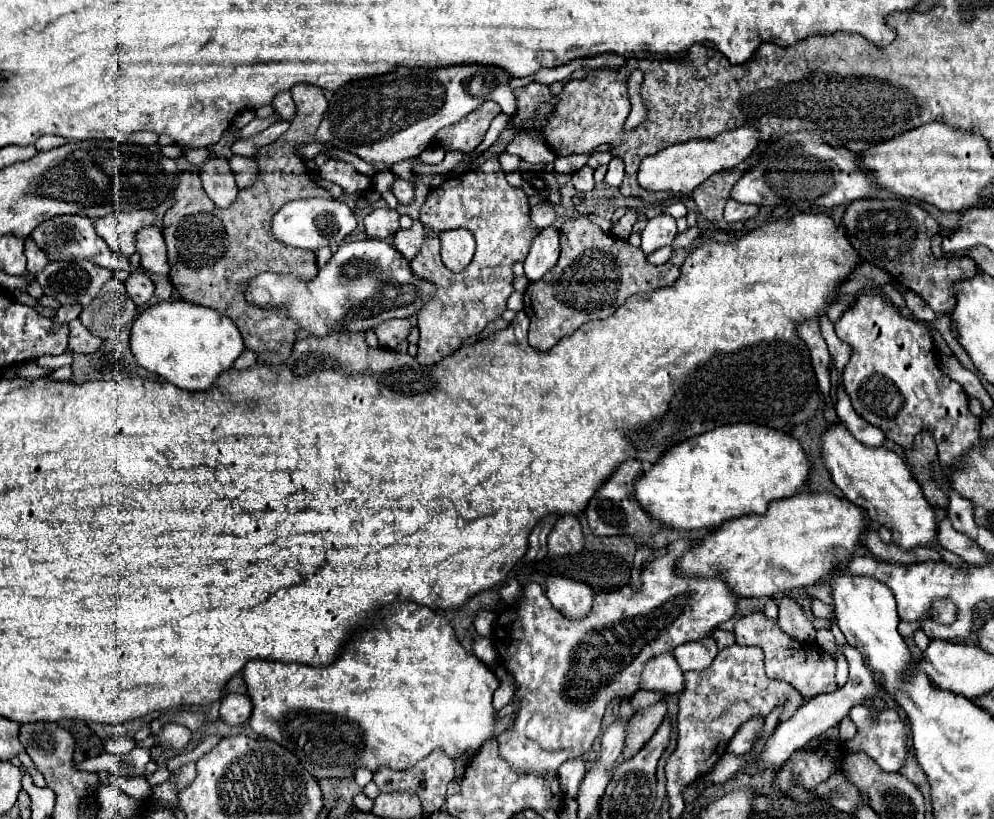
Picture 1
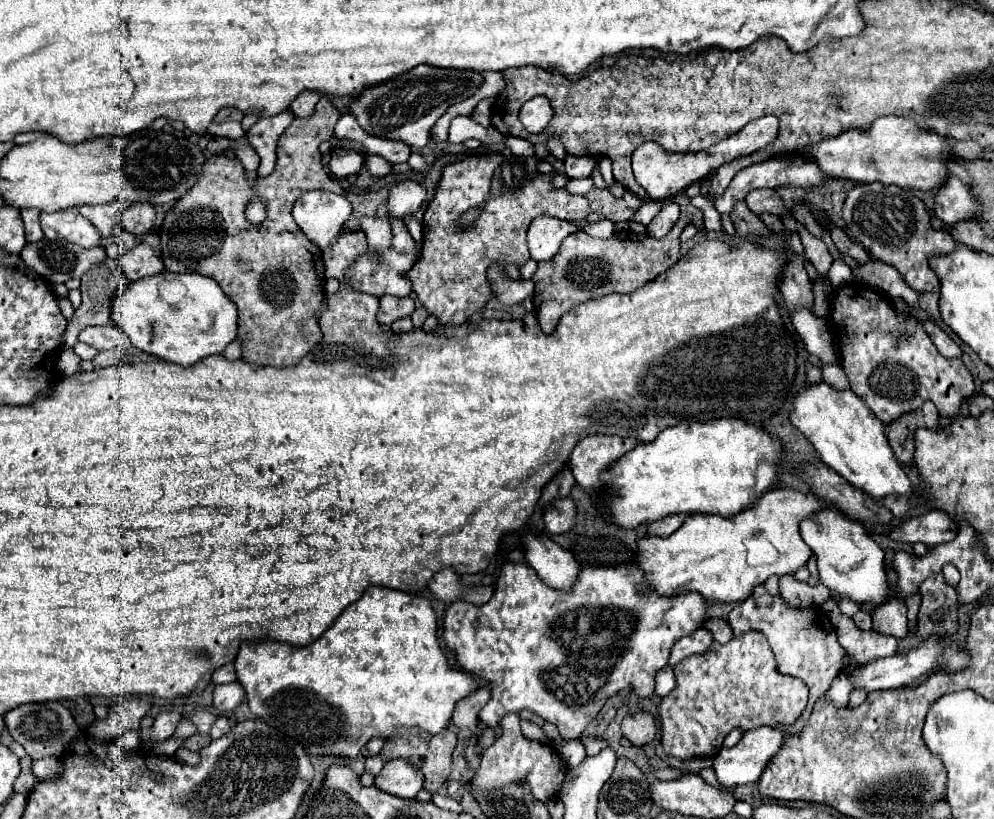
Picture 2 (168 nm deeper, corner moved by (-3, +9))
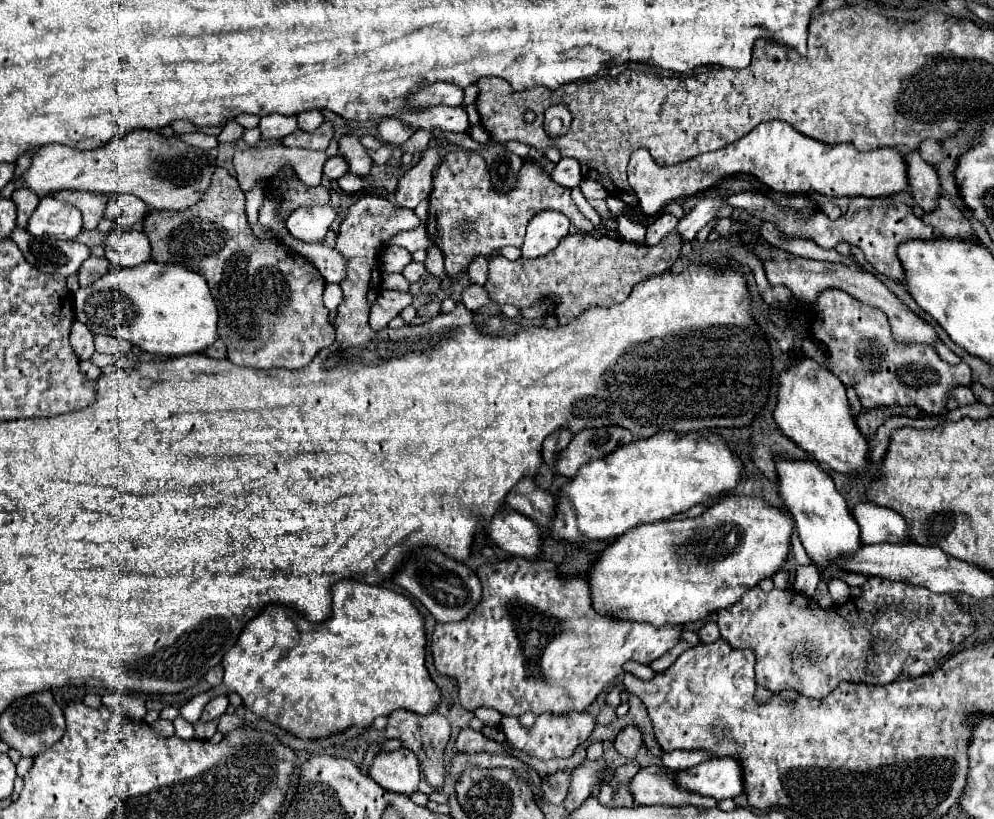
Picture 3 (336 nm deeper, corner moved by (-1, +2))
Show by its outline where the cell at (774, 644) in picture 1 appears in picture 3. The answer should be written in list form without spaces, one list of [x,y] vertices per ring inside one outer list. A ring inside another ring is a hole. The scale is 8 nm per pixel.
[[[874,576],[874,578],[868,578],[868,582],[862,586],[864,594],[860,598],[856,598],[856,602],[850,598],[846,604],[842,606],[832,606],[832,610],[824,610],[818,606],[816,600],[804,596],[804,594],[796,594],[796,592],[788,592],[788,590],[778,590],[774,588],[772,592],[762,592],[760,586],[756,586],[754,590],[748,590],[744,596],[742,596],[742,602],[736,602],[734,606],[726,608],[726,610],[720,610],[718,612],[718,628],[720,628],[720,634],[722,638],[732,646],[732,648],[750,648],[754,650],[758,662],[756,662],[756,682],[766,686],[768,690],[772,692],[784,692],[784,690],[794,690],[802,696],[808,696],[808,698],[816,698],[816,700],[822,700],[826,698],[826,694],[830,694],[830,690],[834,690],[840,682],[848,680],[848,682],[866,682],[866,684],[878,684],[878,682],[894,682],[902,676],[908,676],[908,678],[918,678],[922,674],[926,674],[934,662],[946,658],[950,652],[956,650],[956,646],[974,632],[974,620],[970,614],[962,612],[960,610],[960,604],[954,602],[948,594],[934,594],[930,592],[928,588],[924,586],[914,586],[914,584],[908,584],[908,582],[894,582],[894,580],[888,580],[888,578],[880,578],[880,576]]]

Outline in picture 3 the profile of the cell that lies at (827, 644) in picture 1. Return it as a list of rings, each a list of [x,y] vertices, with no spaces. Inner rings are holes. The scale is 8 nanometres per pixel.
[[[734,756],[712,758],[694,768],[680,770],[674,774],[674,780],[682,788],[690,788],[692,792],[712,796],[716,800],[736,798],[744,792],[742,762]]]

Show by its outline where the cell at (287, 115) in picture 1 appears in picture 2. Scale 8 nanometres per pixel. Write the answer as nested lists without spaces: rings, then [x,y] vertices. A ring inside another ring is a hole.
[[[304,91],[296,97],[296,101],[290,105],[290,111],[296,115],[296,117],[308,117],[312,115],[316,103],[320,99],[320,93],[316,91]]]

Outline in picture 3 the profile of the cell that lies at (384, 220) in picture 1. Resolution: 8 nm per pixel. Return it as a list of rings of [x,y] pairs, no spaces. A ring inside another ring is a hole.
[[[430,148],[424,158],[410,168],[398,182],[396,204],[402,208],[416,208],[422,200],[428,200],[432,192],[432,170],[438,166],[440,154],[436,148]]]

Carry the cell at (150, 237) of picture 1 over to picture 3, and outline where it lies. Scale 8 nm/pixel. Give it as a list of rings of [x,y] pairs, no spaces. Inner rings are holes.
[[[132,194],[114,196],[106,210],[106,216],[112,218],[116,226],[122,228],[132,228],[134,224],[142,222],[146,214],[148,214],[148,206],[140,198],[134,198]]]

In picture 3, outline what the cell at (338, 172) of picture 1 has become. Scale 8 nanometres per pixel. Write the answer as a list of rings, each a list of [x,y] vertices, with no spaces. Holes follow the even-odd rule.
[[[334,156],[330,158],[326,164],[324,164],[324,176],[328,180],[338,180],[342,174],[346,174],[350,168],[348,168],[348,162],[340,156]]]

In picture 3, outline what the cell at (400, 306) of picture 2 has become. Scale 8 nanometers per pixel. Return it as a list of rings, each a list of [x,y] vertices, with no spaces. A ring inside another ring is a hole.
[[[382,290],[380,296],[376,298],[374,306],[370,308],[370,326],[372,326],[372,330],[382,330],[384,326],[388,326],[388,322],[392,318],[396,318],[410,304],[412,304],[412,296],[408,292]]]

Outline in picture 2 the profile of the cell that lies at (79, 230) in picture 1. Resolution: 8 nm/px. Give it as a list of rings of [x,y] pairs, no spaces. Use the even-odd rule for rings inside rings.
[[[68,207],[64,211],[40,213],[40,225],[48,239],[64,239],[68,243],[78,243],[82,247],[98,247],[100,233],[88,219],[84,219],[76,207]]]

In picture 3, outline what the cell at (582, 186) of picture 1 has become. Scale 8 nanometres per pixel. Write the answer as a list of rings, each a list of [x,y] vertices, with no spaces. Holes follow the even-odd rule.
[[[562,158],[556,164],[556,168],[552,172],[552,178],[556,182],[560,182],[562,186],[566,186],[566,188],[576,188],[580,184],[580,180],[582,180],[578,160],[574,160],[574,158]]]

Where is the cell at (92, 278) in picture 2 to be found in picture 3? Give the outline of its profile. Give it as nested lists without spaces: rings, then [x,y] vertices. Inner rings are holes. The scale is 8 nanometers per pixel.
[[[92,256],[90,260],[86,260],[80,270],[78,270],[78,280],[80,280],[80,286],[88,286],[92,284],[94,280],[102,278],[104,274],[108,274],[108,270],[112,272],[114,266],[110,266],[110,262],[106,258],[96,258]]]

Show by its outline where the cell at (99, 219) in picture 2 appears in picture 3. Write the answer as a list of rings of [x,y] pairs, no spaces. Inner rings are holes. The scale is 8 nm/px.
[[[62,192],[54,194],[70,206],[78,208],[84,218],[84,230],[96,230],[98,222],[106,216],[106,206],[110,198],[106,194],[90,194],[90,192]]]

